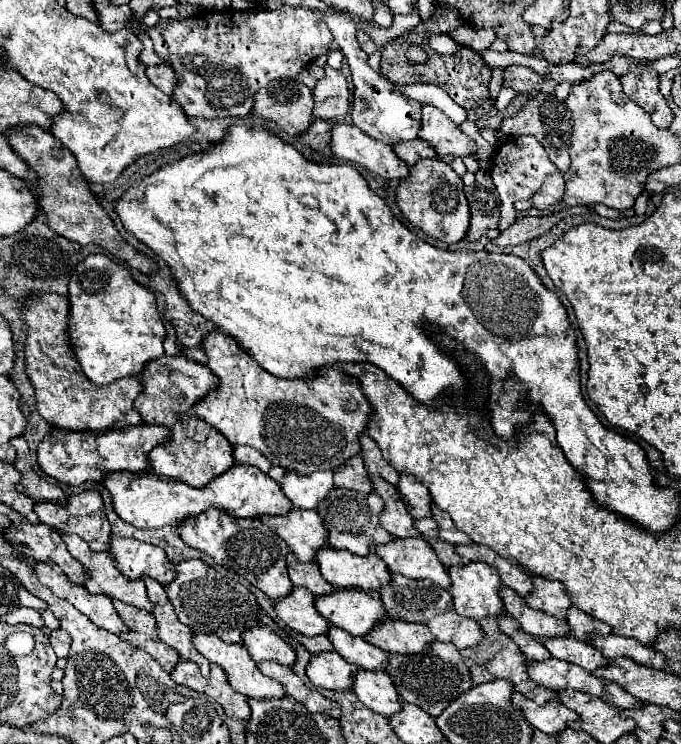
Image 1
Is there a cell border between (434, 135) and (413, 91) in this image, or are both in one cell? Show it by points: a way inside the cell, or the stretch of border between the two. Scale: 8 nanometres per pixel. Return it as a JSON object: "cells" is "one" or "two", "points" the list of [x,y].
{"cells":"two","points":[[424,104],[432,105],[434,108],[439,109],[453,123],[460,125]]}

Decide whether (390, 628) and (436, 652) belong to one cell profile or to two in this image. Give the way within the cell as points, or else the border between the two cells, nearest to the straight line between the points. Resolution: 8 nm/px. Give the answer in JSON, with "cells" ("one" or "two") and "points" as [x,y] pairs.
{"cells":"two","points":[[388,654],[398,653],[401,655],[410,655],[411,653],[422,653],[433,641],[436,640]]}

